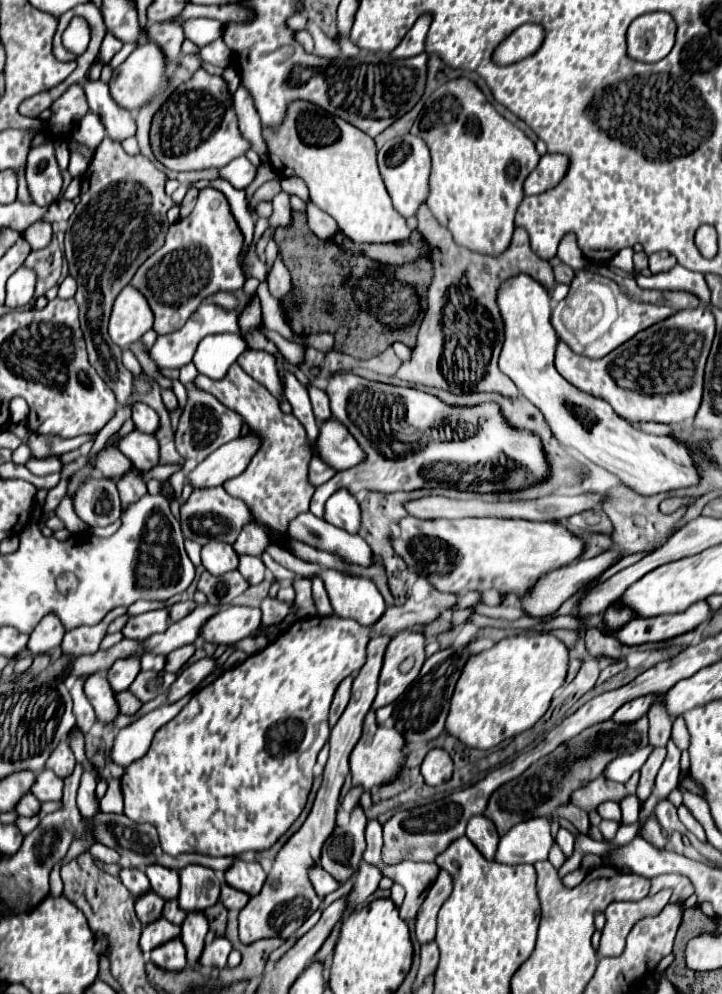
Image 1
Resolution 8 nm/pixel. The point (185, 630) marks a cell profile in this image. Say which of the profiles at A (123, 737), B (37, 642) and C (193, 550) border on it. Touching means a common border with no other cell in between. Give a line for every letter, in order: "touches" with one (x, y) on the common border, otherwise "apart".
A: apart
B: apart
C: apart

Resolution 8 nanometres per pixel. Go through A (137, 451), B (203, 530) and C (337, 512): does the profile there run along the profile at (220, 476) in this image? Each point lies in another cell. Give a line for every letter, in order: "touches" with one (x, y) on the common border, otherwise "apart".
A: apart
B: touches (208, 487)
C: apart

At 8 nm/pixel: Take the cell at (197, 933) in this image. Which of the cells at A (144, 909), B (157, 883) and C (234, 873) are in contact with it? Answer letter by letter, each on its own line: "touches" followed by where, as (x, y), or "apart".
A: apart
B: apart
C: apart

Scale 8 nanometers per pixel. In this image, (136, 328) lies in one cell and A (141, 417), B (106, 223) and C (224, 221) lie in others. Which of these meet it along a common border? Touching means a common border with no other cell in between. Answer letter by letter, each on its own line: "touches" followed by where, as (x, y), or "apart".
A: apart
B: touches (108, 320)
C: touches (146, 301)

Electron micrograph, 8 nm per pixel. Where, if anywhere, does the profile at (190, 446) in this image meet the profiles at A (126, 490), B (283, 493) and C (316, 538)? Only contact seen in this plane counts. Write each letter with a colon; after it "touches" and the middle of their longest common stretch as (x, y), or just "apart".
A: apart
B: touches (219, 402)
C: apart

